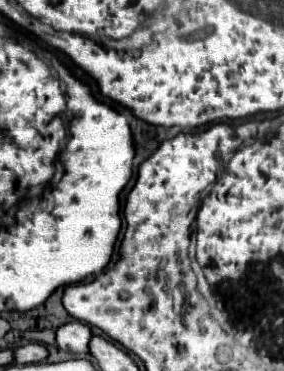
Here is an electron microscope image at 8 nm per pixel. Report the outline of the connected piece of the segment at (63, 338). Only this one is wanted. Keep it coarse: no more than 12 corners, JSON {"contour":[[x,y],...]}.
{"contour":[[83,322],[57,328],[61,350],[89,354],[91,330]]}

